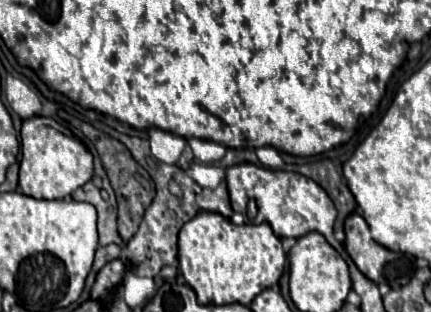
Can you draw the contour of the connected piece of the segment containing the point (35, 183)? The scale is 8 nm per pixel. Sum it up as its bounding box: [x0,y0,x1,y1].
[20,116,92,198]

